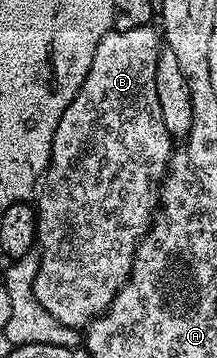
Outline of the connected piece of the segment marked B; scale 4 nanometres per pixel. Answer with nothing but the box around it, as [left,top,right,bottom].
[33,23,167,329]

